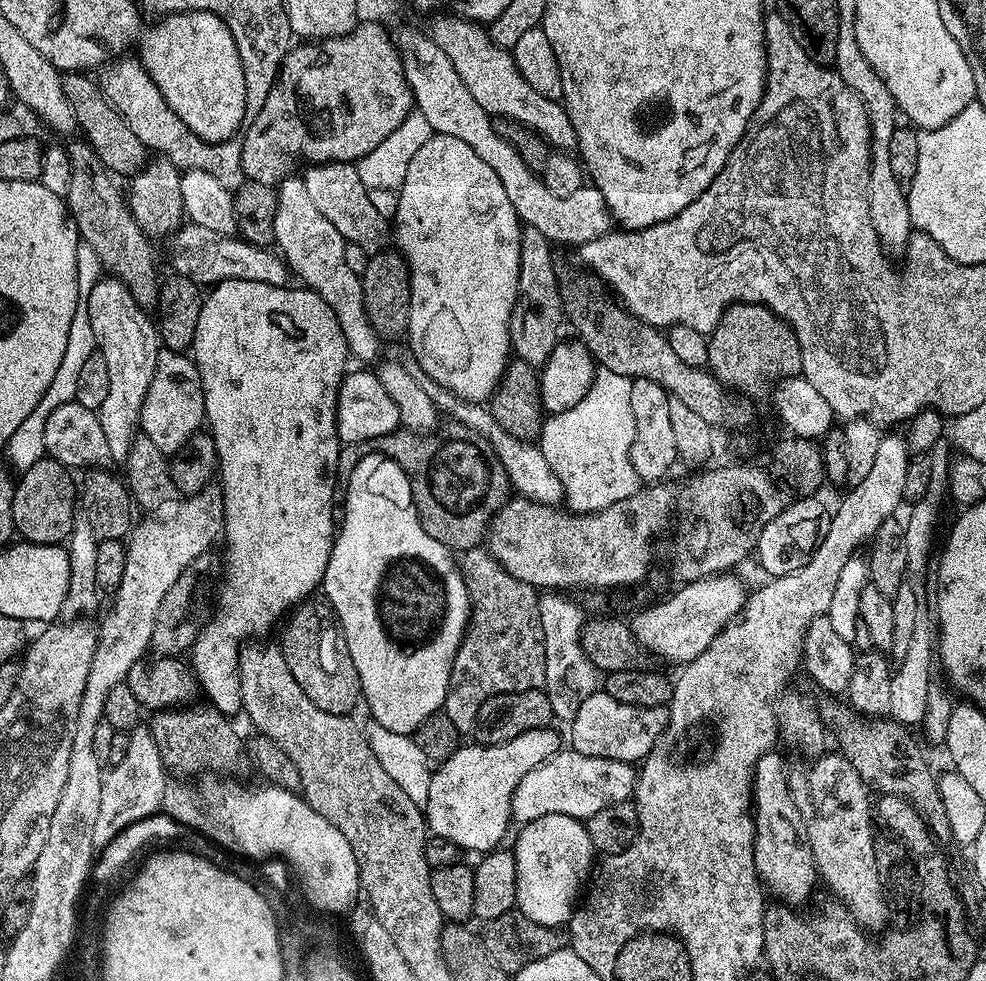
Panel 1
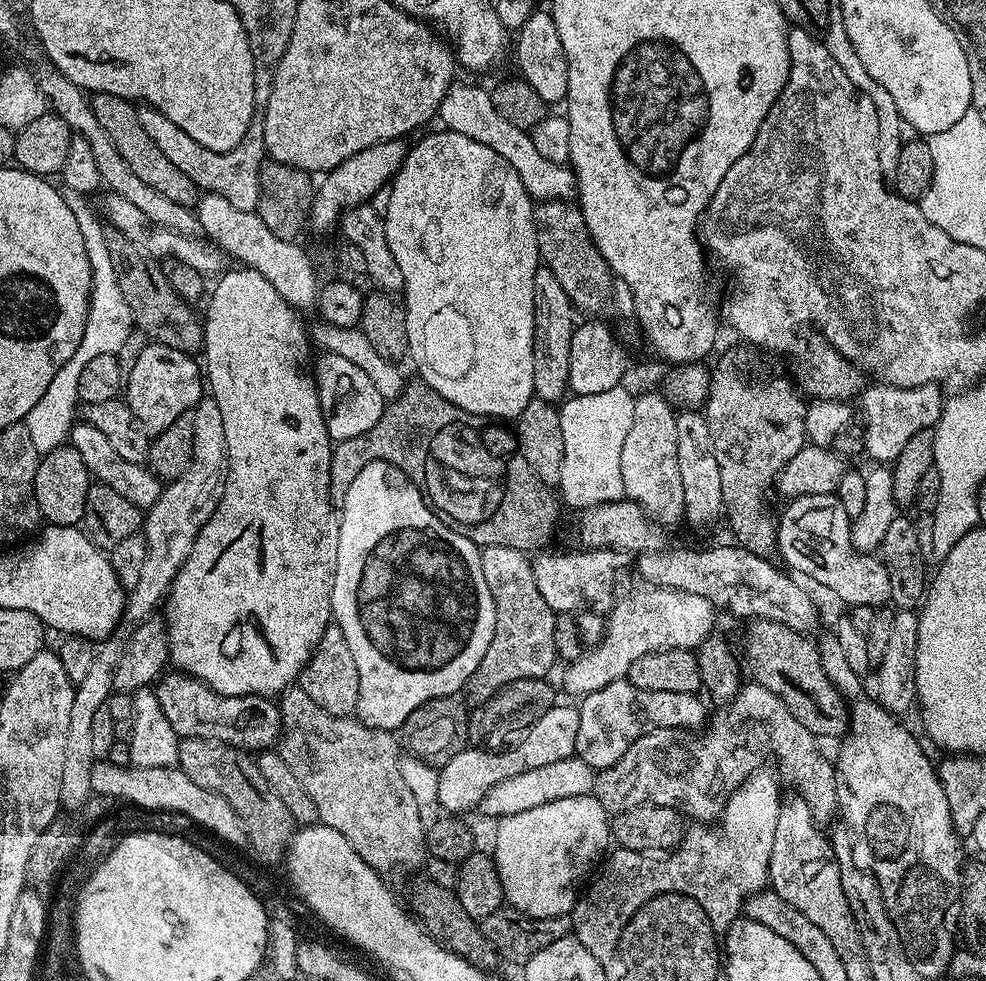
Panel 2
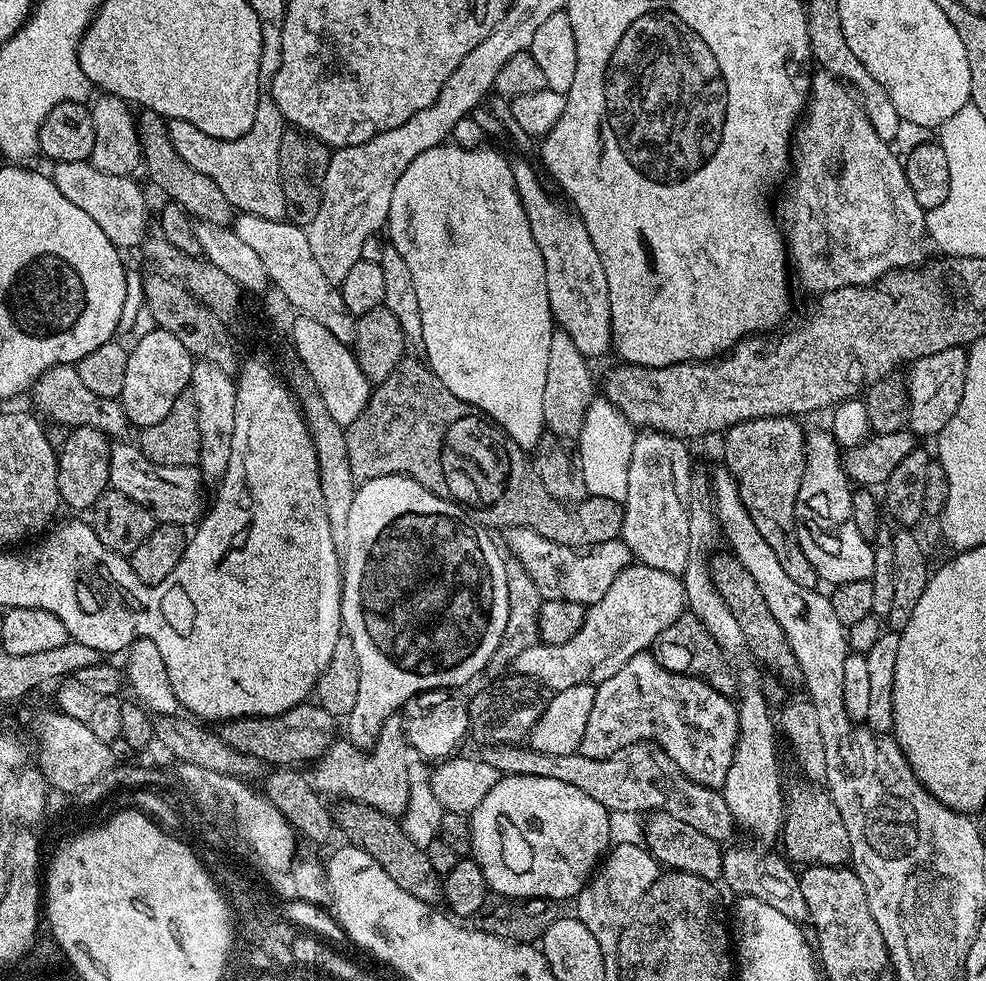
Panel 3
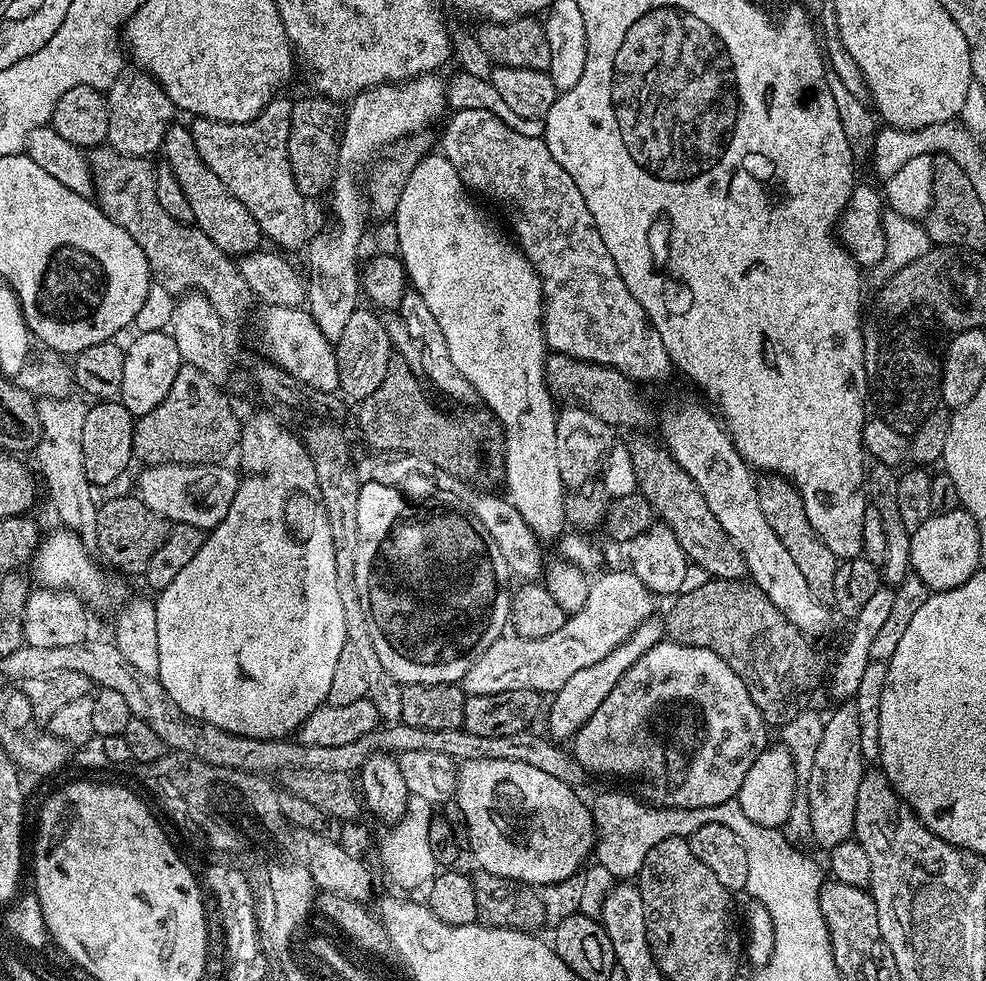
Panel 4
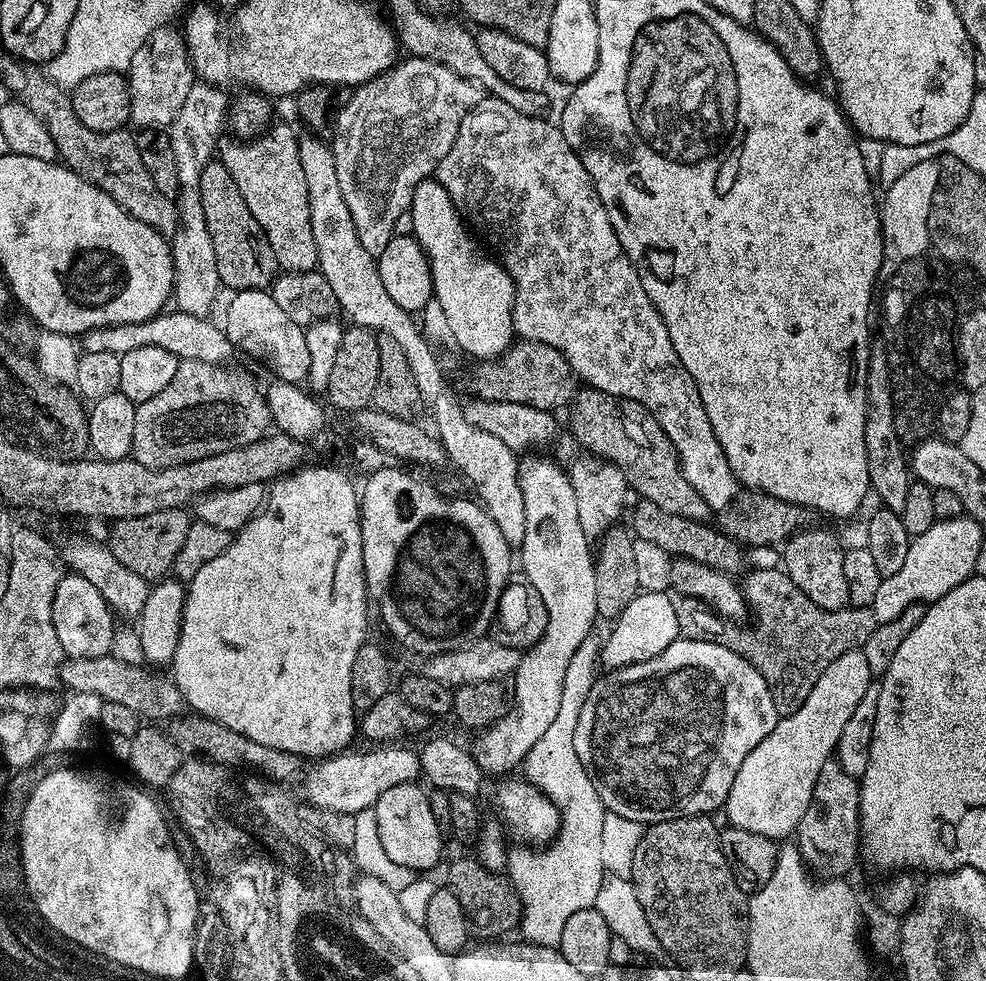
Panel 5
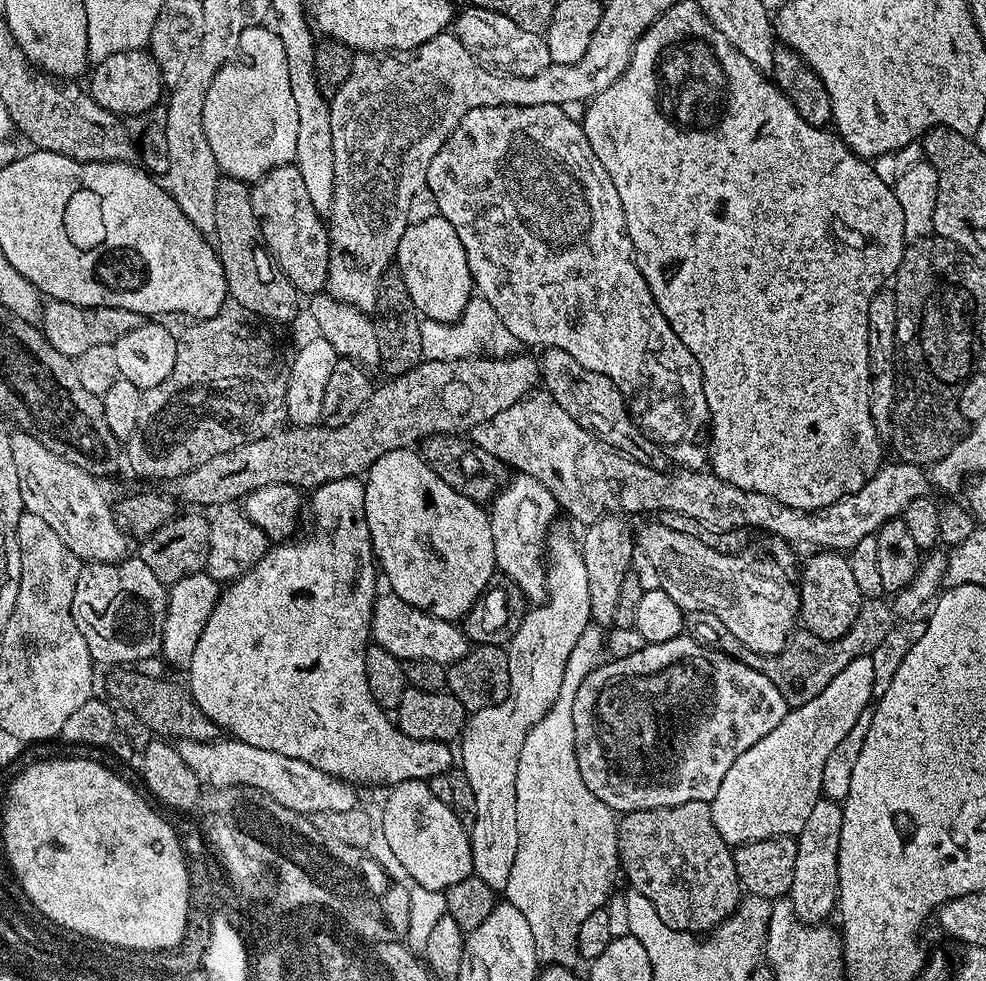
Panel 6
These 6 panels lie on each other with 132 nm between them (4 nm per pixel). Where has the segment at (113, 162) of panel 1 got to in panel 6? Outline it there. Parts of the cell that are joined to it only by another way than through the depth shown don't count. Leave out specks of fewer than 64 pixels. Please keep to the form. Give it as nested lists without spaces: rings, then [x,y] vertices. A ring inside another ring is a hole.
[[[221,178],[218,182],[218,194],[214,194],[214,247],[226,274],[231,303],[276,324],[288,324],[299,314],[301,293],[268,252],[254,214],[252,190],[245,181]]]

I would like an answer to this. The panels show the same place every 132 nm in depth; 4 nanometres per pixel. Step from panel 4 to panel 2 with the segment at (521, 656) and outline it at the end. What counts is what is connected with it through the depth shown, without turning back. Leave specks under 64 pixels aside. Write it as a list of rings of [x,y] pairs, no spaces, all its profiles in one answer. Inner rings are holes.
[[[655,586],[645,587],[630,593],[629,596],[621,595],[613,603],[611,612],[607,613],[604,636],[598,642],[598,646],[594,646],[589,652],[583,652],[577,660],[571,661],[565,667],[568,669],[564,672],[564,688],[570,695],[576,696],[572,698],[583,698],[594,690],[602,690],[602,686],[610,686],[610,682],[625,679],[630,666],[634,666],[634,662],[638,662],[638,658],[642,658],[646,654],[666,652],[669,648],[696,650],[699,649],[700,643],[713,633],[714,607],[712,602],[704,597],[699,597],[697,593],[686,593],[678,589]]]

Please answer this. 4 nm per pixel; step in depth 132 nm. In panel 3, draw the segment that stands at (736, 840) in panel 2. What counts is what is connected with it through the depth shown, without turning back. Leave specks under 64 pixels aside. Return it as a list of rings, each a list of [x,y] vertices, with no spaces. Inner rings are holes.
[[[617,844],[603,857],[594,875],[574,898],[574,915],[576,919],[600,939],[604,963],[616,964],[616,947],[620,941],[622,930],[628,925],[628,919],[636,908],[636,903],[654,886],[654,882],[662,875],[661,865],[650,855],[647,848],[640,844]]]

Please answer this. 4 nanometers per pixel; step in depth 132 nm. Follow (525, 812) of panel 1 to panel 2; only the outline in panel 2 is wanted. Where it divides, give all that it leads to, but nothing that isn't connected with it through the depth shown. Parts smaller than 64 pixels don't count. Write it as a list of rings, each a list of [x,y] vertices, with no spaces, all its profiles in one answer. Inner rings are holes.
[[[576,756],[566,758],[562,762],[549,762],[547,766],[538,766],[538,770],[526,770],[526,774],[514,774],[514,778],[506,778],[498,782],[498,786],[490,786],[482,798],[478,809],[479,815],[499,818],[510,814],[522,814],[522,810],[534,810],[534,806],[546,806],[546,802],[558,802],[558,798],[578,798],[587,796],[596,787],[596,772],[589,764]]]

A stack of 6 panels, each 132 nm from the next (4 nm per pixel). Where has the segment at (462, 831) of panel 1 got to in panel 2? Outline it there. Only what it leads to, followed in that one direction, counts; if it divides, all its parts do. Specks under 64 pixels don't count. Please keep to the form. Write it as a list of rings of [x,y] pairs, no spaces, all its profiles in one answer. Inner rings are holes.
[[[557,702],[511,746],[503,750],[485,750],[468,746],[455,756],[451,756],[449,760],[443,761],[438,778],[438,802],[441,809],[448,814],[466,814],[464,812],[470,811],[471,808],[472,811],[479,809],[482,798],[486,790],[490,790],[490,786],[498,786],[498,782],[514,778],[514,774],[526,774],[526,770],[538,770],[538,766],[547,766],[549,762],[562,762],[566,758],[576,756],[579,717],[580,710],[575,703]]]

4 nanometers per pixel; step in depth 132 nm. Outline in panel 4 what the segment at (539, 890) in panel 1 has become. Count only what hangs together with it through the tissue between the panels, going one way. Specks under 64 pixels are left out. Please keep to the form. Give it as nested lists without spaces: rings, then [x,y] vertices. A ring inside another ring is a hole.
[[[502,758],[463,761],[456,769],[454,799],[462,806],[466,816],[467,847],[472,850],[472,856],[476,859],[475,867],[498,878],[510,878],[533,886],[573,879],[581,871],[585,861],[593,855],[597,842],[591,807],[585,802],[583,804],[576,797],[576,792],[573,785],[558,782],[554,774],[546,774],[526,762],[502,762]]]

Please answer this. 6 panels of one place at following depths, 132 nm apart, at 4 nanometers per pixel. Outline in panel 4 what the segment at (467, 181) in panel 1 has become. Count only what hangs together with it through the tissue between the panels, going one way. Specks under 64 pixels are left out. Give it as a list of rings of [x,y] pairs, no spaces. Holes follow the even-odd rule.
[[[443,154],[423,156],[418,166],[410,170],[410,178],[406,178],[406,186],[402,186],[402,194],[398,198],[394,221],[398,228],[399,257],[408,274],[409,285],[422,294],[426,306],[430,306],[438,321],[456,372],[474,386],[482,404],[484,400],[483,407],[499,420],[504,429],[503,483],[508,484],[506,499],[518,514],[522,514],[522,518],[526,518],[526,526],[530,526],[541,541],[555,541],[566,528],[563,512],[566,489],[562,474],[558,474],[558,408],[544,383],[544,295],[532,263],[509,239],[505,229],[500,229],[472,199],[473,193],[464,187],[458,178],[458,170],[450,166]]]

